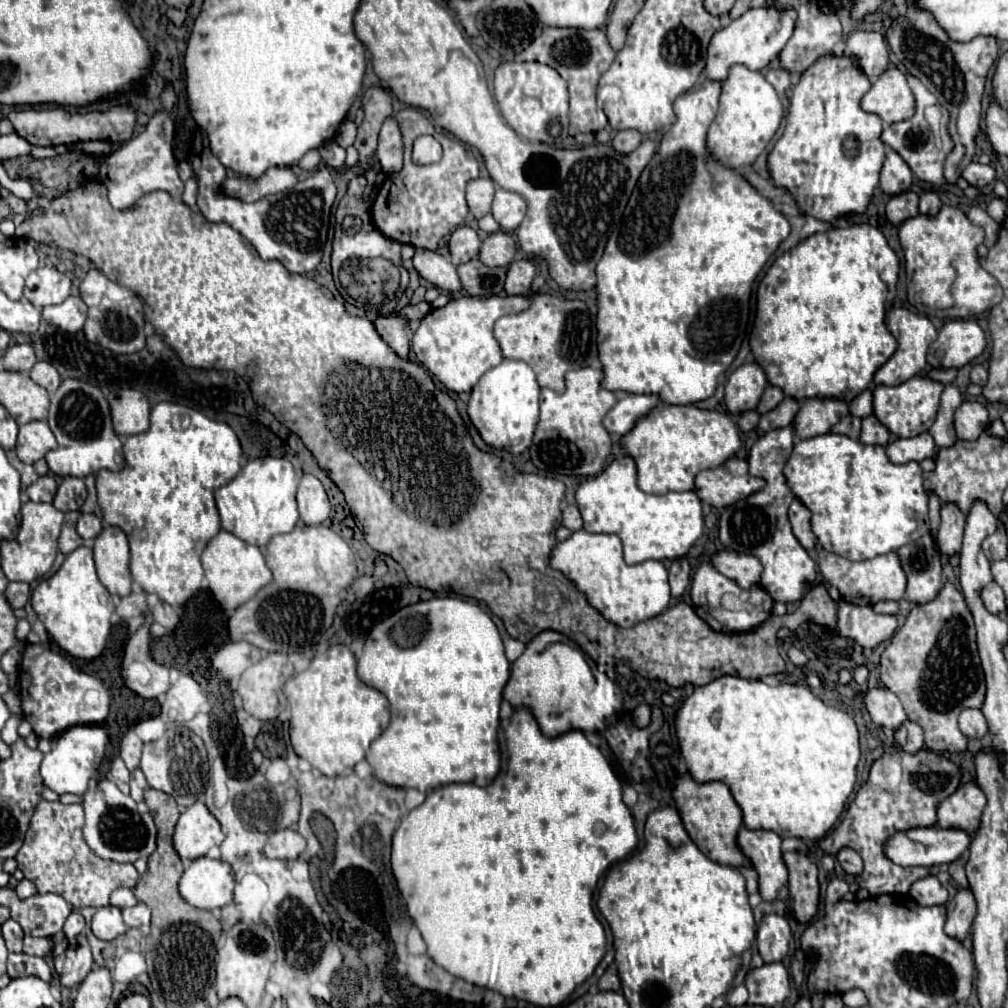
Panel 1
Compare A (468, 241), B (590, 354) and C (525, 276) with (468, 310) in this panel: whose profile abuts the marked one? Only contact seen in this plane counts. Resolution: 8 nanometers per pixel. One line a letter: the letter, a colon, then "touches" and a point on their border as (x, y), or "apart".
A: apart
B: touches (504, 316)
C: touches (516, 294)

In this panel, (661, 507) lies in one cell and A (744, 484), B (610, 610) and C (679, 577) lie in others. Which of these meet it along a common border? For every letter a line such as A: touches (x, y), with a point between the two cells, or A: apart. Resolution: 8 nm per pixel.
A: touches (699, 497)
B: touches (622, 548)
C: touches (678, 558)

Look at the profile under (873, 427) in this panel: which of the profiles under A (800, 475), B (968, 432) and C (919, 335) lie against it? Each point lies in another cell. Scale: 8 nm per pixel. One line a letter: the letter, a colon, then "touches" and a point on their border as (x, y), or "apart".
A: touches (871, 444)
B: apart
C: apart

